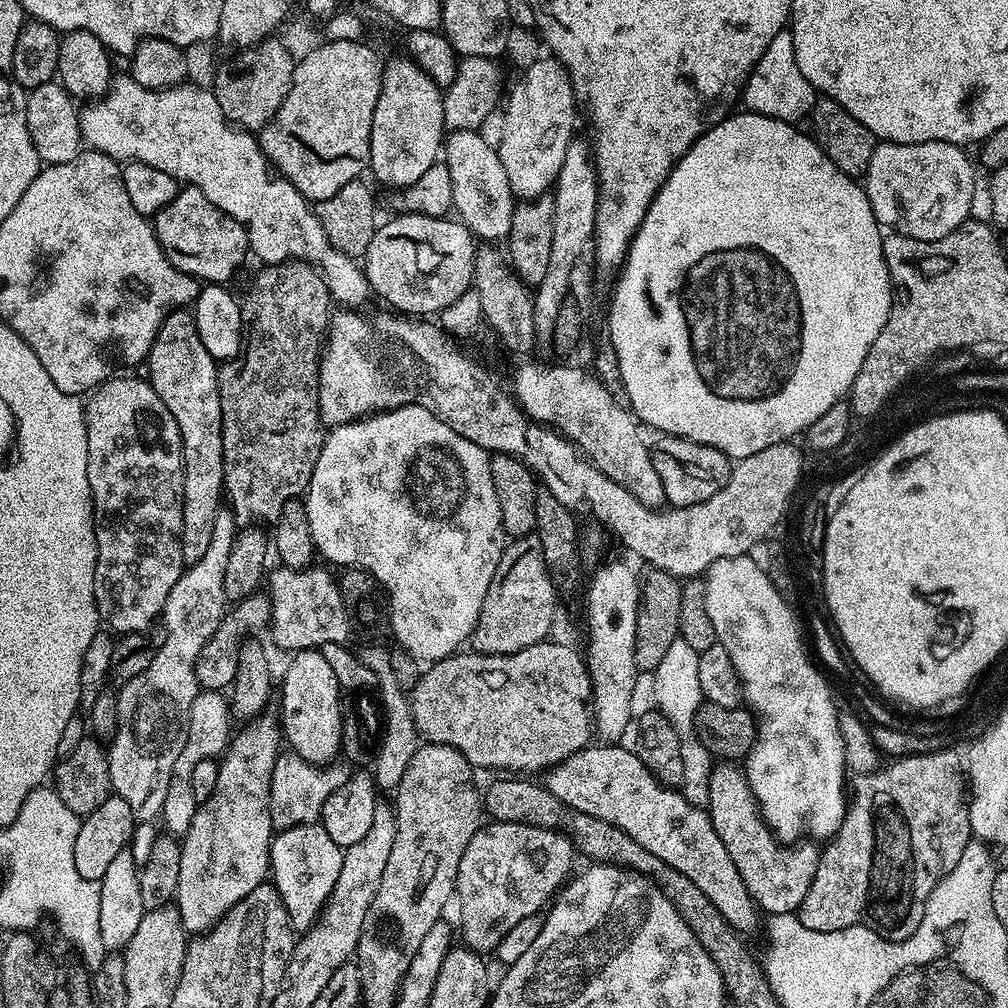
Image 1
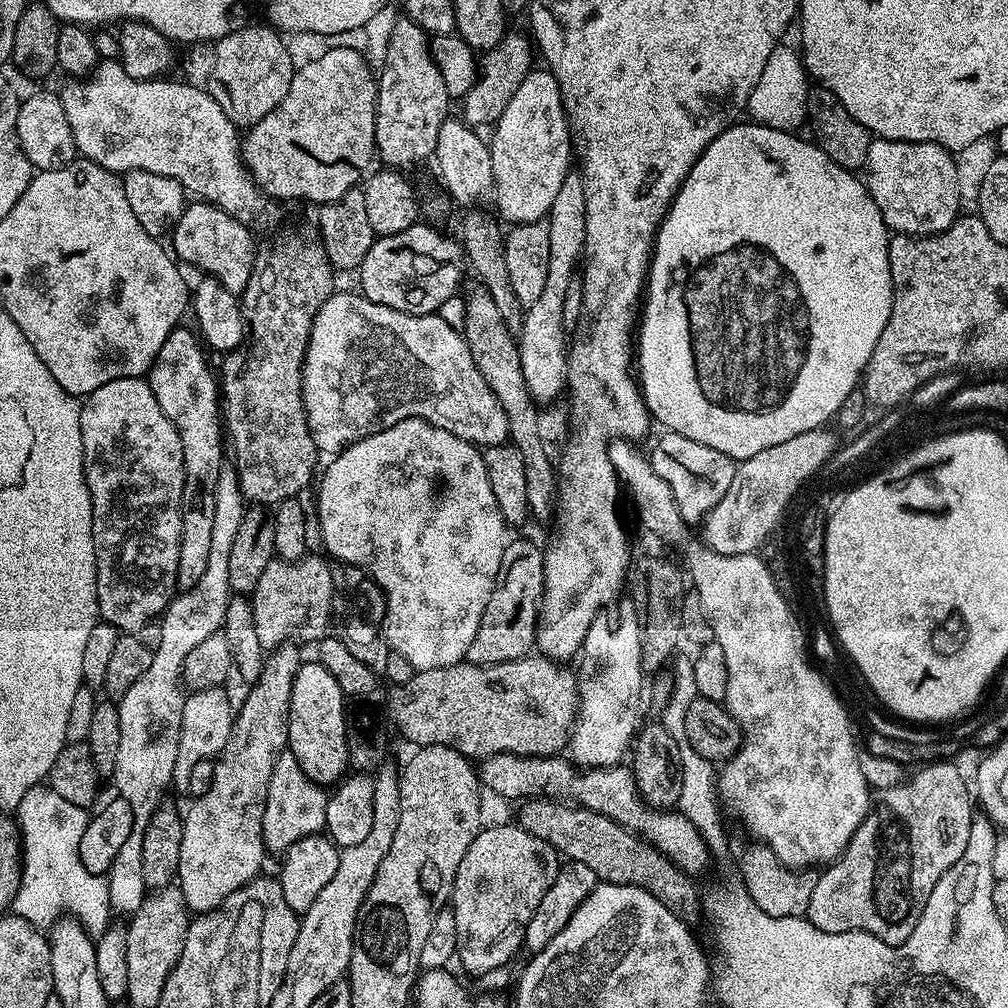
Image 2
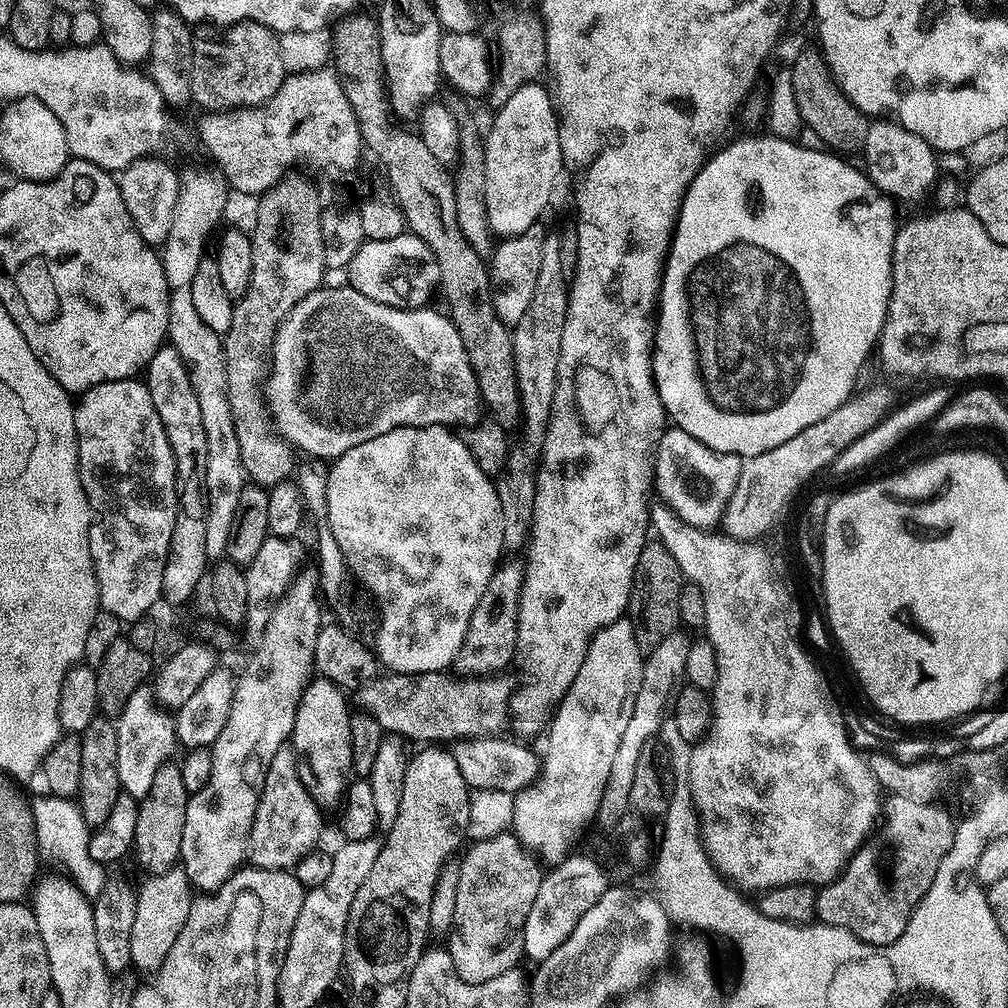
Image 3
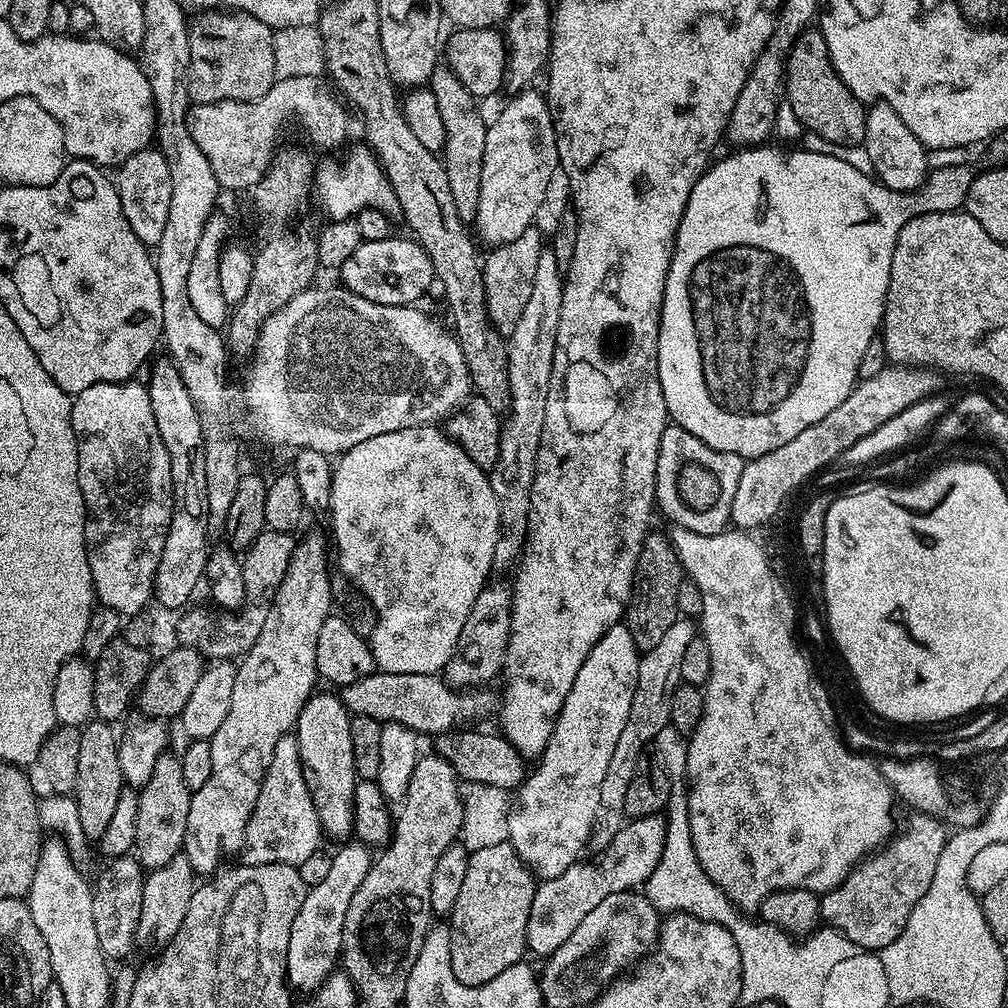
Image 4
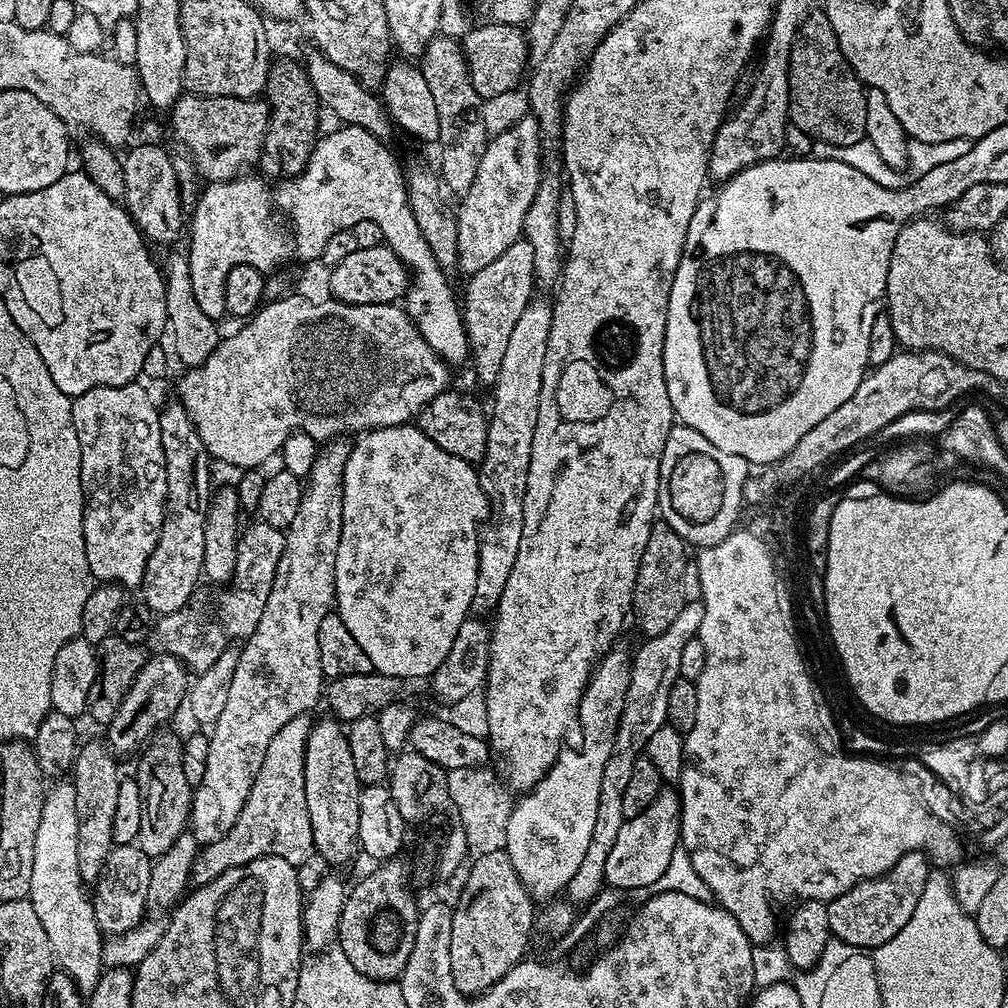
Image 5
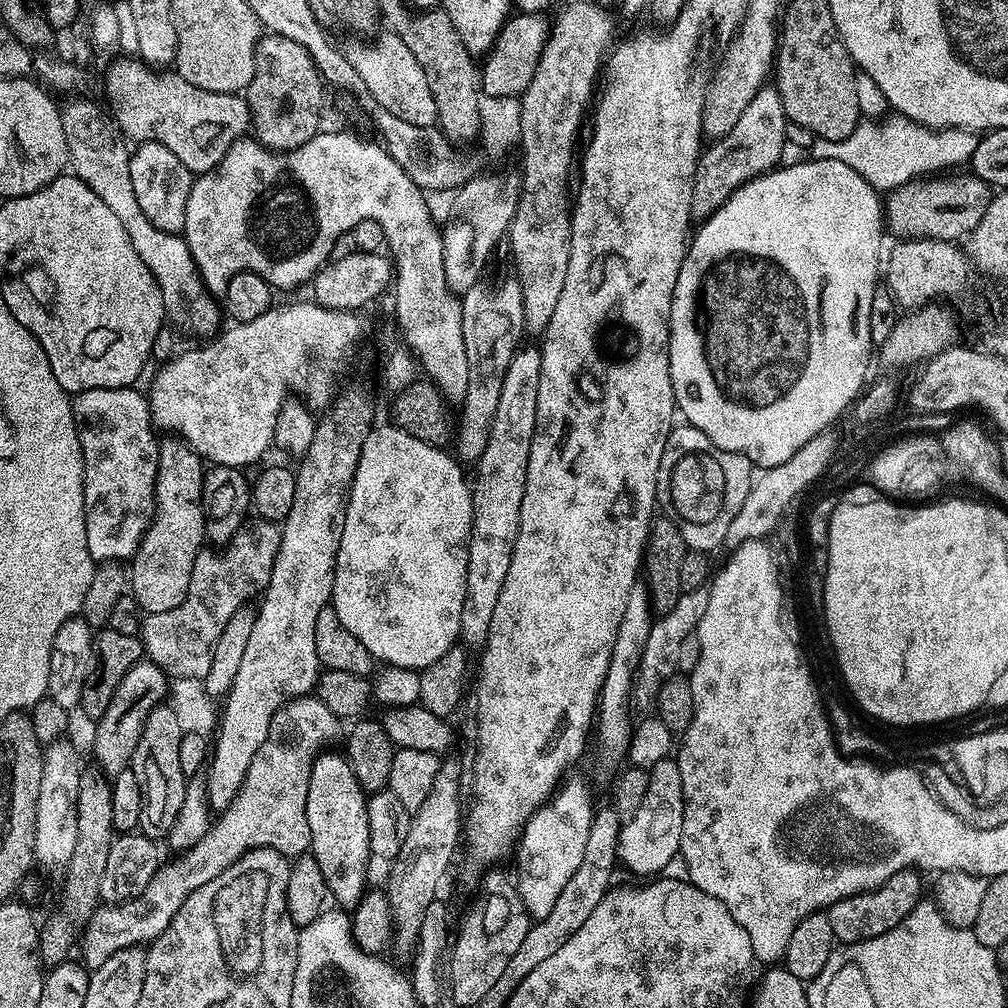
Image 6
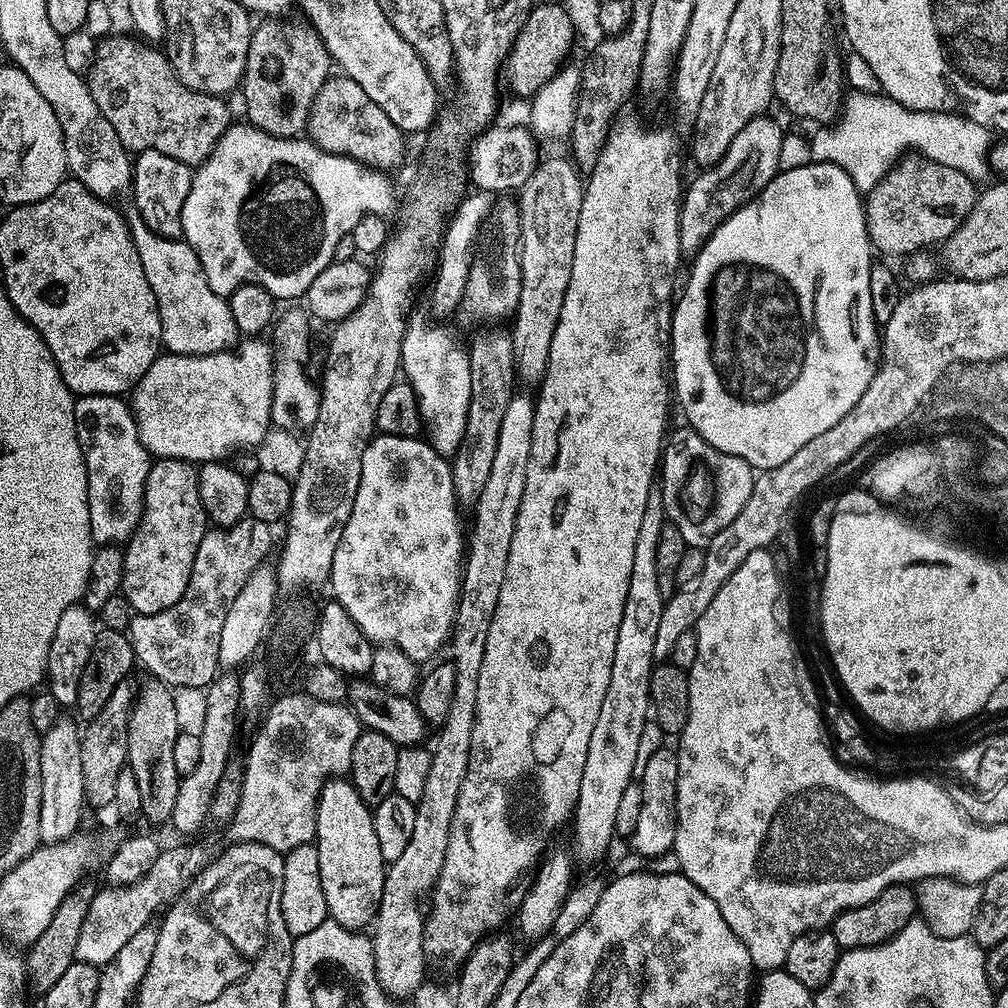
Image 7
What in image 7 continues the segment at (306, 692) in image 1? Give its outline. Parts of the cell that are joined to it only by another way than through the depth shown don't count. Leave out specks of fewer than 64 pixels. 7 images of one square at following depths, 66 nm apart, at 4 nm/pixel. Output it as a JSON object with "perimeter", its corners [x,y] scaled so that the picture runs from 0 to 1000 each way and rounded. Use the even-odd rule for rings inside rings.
{"perimeter":[[[326,772],[317,785],[313,797],[313,831],[315,863],[319,867],[319,887],[323,887],[323,899],[328,916],[348,923],[361,923],[368,918],[381,878],[383,855],[375,843],[375,831],[371,828],[370,803],[361,798],[348,773]]]}

